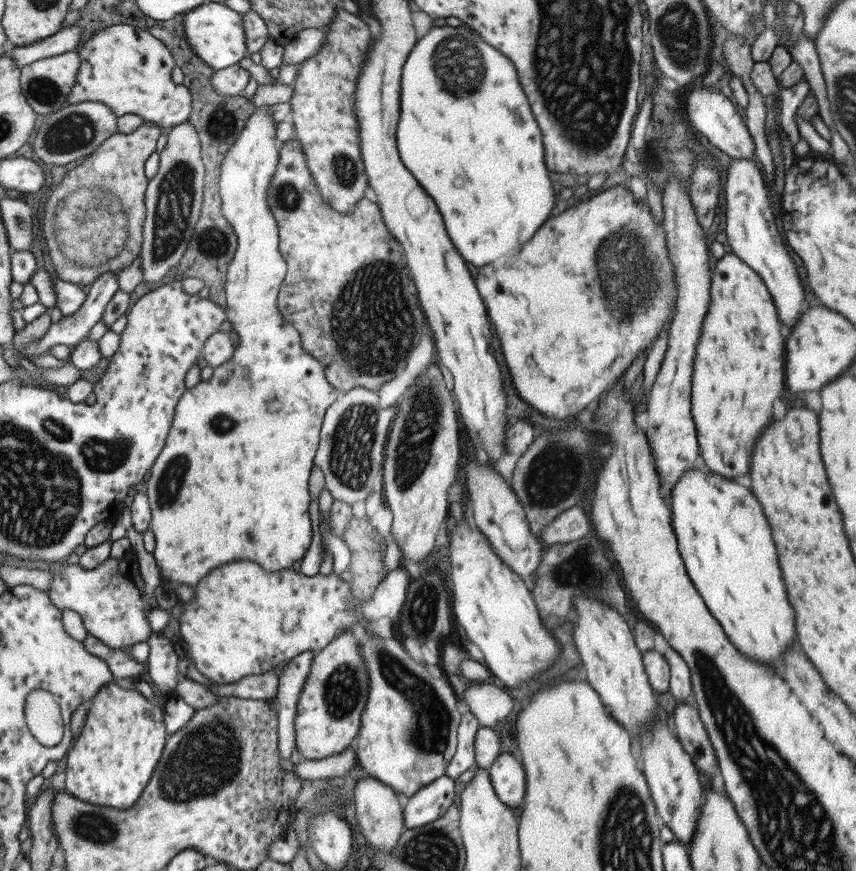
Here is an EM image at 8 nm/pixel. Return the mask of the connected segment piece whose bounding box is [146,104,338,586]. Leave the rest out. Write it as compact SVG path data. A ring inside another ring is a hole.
M261 104L255 107L255 111L247 120L246 126L241 129L239 137L226 153L222 166L220 166L220 179L218 182L218 192L222 200L222 214L231 224L232 230L235 231L237 240L237 249L233 256L232 262L228 265L225 278L225 295L226 295L226 318L230 322L231 328L238 334L238 346L235 347L232 358L214 369L212 377L205 382L195 385L193 388L186 389L184 394L177 402L173 421L170 427L167 441L163 445L161 454L154 461L150 478L146 485L146 494L151 508L151 523L149 528L155 536L155 549L153 556L157 567L162 576L163 583L169 586L169 583L184 583L190 586L204 578L210 568L216 568L228 560L258 560L259 564L266 572L278 572L284 569L290 569L294 562L302 560L306 551L312 546L314 530L312 530L312 520L310 519L310 502L309 478L312 470L312 460L318 448L318 438L320 438L320 428L328 407L338 398L338 389L334 384L328 382L325 375L325 368L315 359L308 351L304 350L301 345L299 332L278 312L277 298L279 290L287 273L286 261L282 258L279 251L279 228L268 205L268 188L270 182L274 180L274 172L278 168L278 157L281 143L276 140L275 126L276 123L271 116L273 104Z

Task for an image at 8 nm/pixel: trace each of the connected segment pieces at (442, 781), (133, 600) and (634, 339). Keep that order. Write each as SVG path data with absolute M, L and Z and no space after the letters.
M444 775L408 797L408 804L403 808L405 828L430 824L441 817L455 802L455 785L452 777Z
M133 556L107 558L98 568L86 570L76 560L59 570L49 568L51 581L47 590L49 599L56 608L73 610L82 617L88 634L101 640L106 646L114 649L131 646L136 642L148 640L152 629L146 621L150 612L148 596L144 593L144 580L140 575L138 561Z
M614 186L610 190L604 190L586 202L581 202L562 212L556 217L551 217L542 224L540 230L530 238L526 246L520 247L505 262L496 259L493 263L482 265L478 269L475 285L479 290L482 303L488 311L489 322L494 326L496 338L500 342L502 354L506 361L506 368L510 373L510 380L518 396L533 406L540 414L548 418L562 420L566 417L574 417L586 407L592 406L602 392L606 392L626 372L633 360L647 349L648 353L657 339L657 334L666 327L669 328L676 314L677 288L674 276L674 267L667 255L666 233L663 228L656 228L655 220L652 220L650 208L647 202L638 203L634 200L633 193L622 186Z

